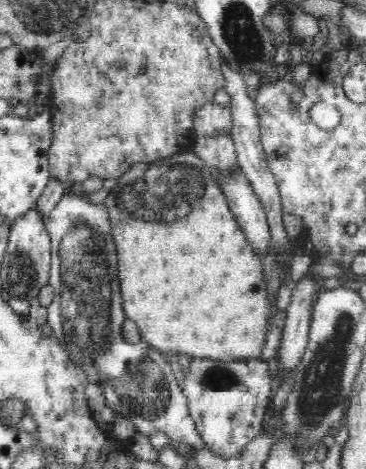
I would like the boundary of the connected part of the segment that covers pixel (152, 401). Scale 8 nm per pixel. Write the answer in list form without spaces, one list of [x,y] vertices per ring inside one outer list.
[[[63,195],[61,199],[55,204],[53,211],[49,214],[48,222],[46,223],[47,232],[50,237],[50,276],[48,284],[54,289],[53,301],[48,305],[47,324],[53,328],[52,337],[57,340],[59,346],[65,350],[65,354],[69,356],[69,360],[81,369],[87,370],[89,377],[96,379],[103,389],[103,396],[105,398],[106,405],[112,409],[115,415],[123,415],[128,420],[131,420],[137,428],[137,432],[149,435],[155,432],[166,433],[170,439],[174,439],[178,442],[189,444],[192,448],[202,448],[204,441],[197,431],[195,420],[191,418],[189,413],[188,402],[184,392],[179,388],[177,378],[173,375],[172,367],[167,363],[166,358],[158,350],[151,349],[148,345],[145,345],[143,341],[139,343],[131,344],[125,342],[123,337],[123,323],[127,321],[128,317],[123,311],[123,298],[121,298],[121,291],[119,285],[119,278],[117,275],[117,244],[113,239],[112,227],[109,224],[109,212],[105,210],[105,206],[101,203],[91,203],[89,199],[85,197],[79,197],[79,195]]]

